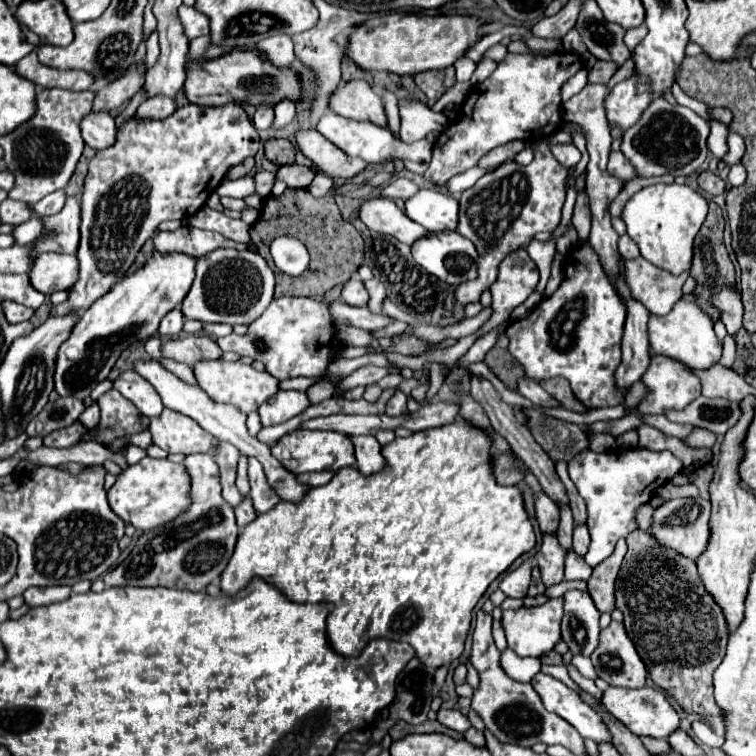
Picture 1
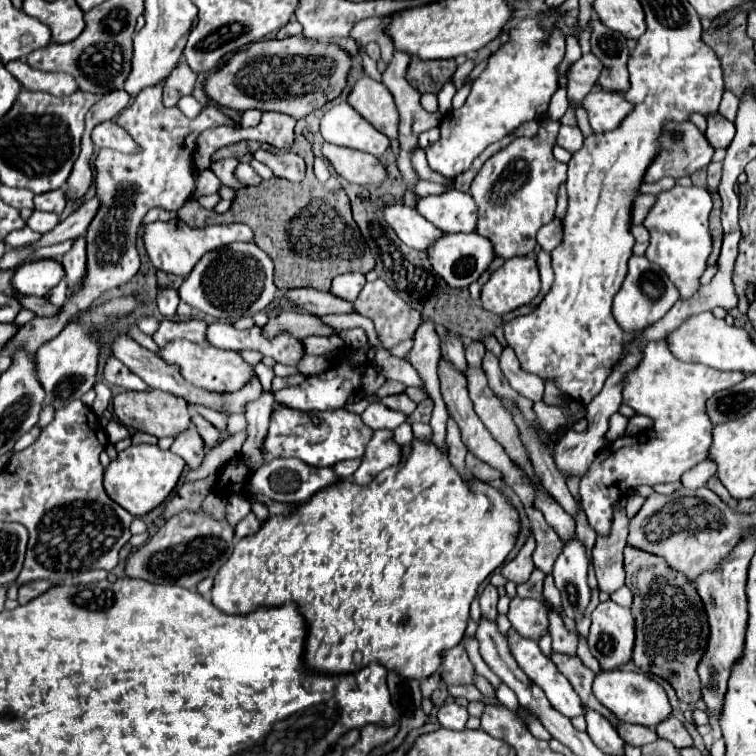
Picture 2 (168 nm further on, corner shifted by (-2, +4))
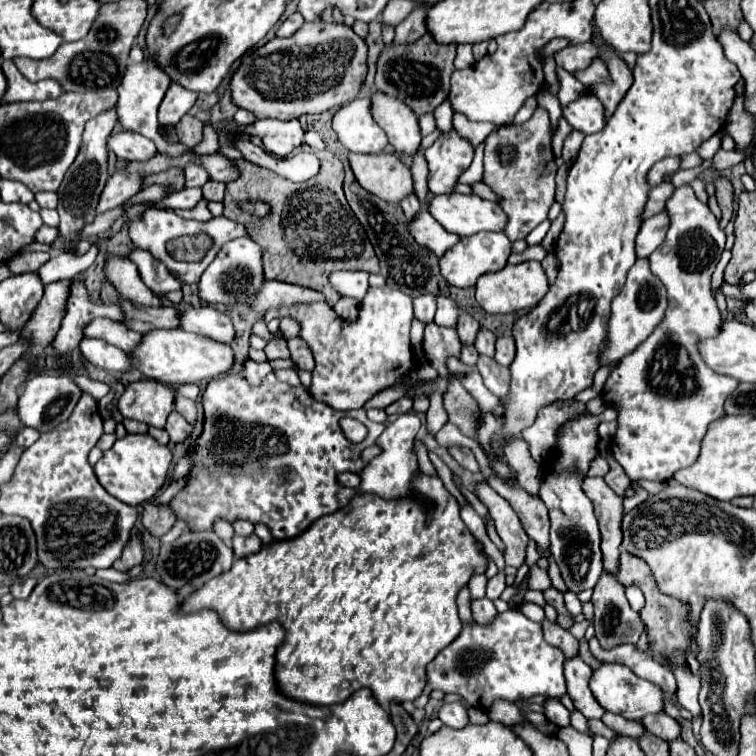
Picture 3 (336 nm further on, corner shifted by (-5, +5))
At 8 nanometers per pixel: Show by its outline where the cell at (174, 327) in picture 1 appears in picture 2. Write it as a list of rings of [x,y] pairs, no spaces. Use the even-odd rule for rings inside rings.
[[[160,287],[158,291],[160,291],[160,293],[158,293],[156,301],[158,301],[160,313],[162,313],[164,317],[174,317],[174,315],[176,315],[176,307],[178,307],[178,303],[180,303],[178,291],[172,289],[172,287]]]

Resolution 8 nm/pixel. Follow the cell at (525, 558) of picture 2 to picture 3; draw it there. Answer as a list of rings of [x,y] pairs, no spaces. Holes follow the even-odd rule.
[[[479,484],[477,494],[479,500],[489,508],[489,514],[495,520],[497,534],[505,544],[505,552],[503,552],[505,564],[521,568],[525,562],[525,548],[529,544],[529,536],[525,534],[521,520],[517,518],[513,508],[505,502],[505,498],[501,498],[491,486]]]

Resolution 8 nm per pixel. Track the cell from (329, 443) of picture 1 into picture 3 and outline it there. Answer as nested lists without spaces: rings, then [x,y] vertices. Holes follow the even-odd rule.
[[[239,374],[213,378],[203,394],[203,410],[205,410],[205,428],[193,450],[195,468],[191,470],[191,480],[181,490],[181,494],[177,494],[171,500],[171,508],[177,512],[177,516],[187,518],[191,522],[189,528],[191,532],[211,530],[213,520],[221,516],[227,518],[229,522],[235,518],[245,518],[251,520],[253,524],[263,522],[271,528],[275,540],[293,538],[301,534],[317,518],[331,514],[339,508],[345,508],[347,502],[359,493],[358,489],[337,484],[335,480],[337,472],[361,472],[365,466],[363,460],[359,458],[361,450],[371,446],[385,430],[385,424],[375,424],[367,418],[365,408],[351,410],[353,418],[357,418],[369,428],[367,438],[361,444],[353,444],[345,438],[339,426],[339,420],[349,414],[331,410],[327,404],[313,400],[303,386],[289,386],[285,382],[279,382],[273,374],[269,374],[261,382],[261,386],[255,388],[251,388],[249,382]],[[233,462],[237,462],[243,468],[243,472],[233,472],[231,468],[227,468]]]

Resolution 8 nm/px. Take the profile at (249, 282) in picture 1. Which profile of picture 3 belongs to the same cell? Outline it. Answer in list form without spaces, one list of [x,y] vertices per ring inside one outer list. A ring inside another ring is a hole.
[[[243,236],[243,238],[227,242],[219,250],[215,260],[207,266],[207,270],[203,272],[203,276],[199,280],[199,298],[207,304],[213,304],[213,306],[249,304],[255,298],[255,294],[261,290],[263,282],[265,282],[263,254],[261,254],[259,246],[249,236]]]

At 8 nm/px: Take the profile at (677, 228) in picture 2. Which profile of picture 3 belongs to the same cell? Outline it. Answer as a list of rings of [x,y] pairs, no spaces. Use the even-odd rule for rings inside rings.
[[[691,186],[675,188],[673,196],[667,200],[665,212],[671,220],[669,230],[667,230],[667,240],[663,248],[657,248],[649,256],[651,272],[659,276],[667,288],[669,306],[667,306],[665,320],[651,332],[647,342],[641,342],[637,350],[627,354],[627,358],[619,360],[617,368],[611,372],[603,388],[603,400],[619,412],[619,418],[617,418],[619,428],[611,444],[613,454],[631,480],[665,482],[673,478],[675,470],[691,466],[695,458],[699,458],[701,440],[707,432],[707,426],[725,414],[723,402],[739,384],[735,382],[735,378],[717,374],[709,366],[705,366],[705,362],[699,358],[699,352],[695,348],[695,342],[699,338],[715,336],[723,320],[719,314],[717,302],[711,294],[711,274],[725,248],[725,232],[719,228],[719,222],[715,214],[709,210],[709,206],[703,204],[695,196]]]

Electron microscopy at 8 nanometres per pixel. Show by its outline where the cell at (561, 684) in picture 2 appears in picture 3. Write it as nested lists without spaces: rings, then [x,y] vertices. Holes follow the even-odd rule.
[[[511,608],[497,614],[489,626],[465,624],[455,642],[443,648],[427,666],[427,688],[455,692],[473,708],[483,706],[483,710],[489,710],[497,698],[519,700],[541,694],[561,698],[567,694],[563,662],[563,652],[543,640],[541,626],[525,618],[517,608]]]

